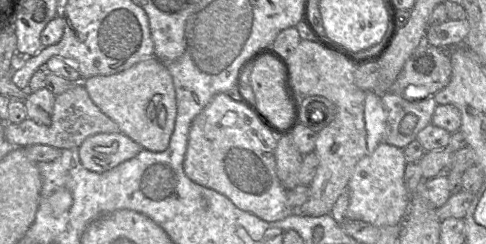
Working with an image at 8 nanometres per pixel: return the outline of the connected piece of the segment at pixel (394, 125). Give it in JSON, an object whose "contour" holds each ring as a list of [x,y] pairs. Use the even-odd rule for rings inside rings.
{"contour":[[[390,91],[381,95],[381,103],[385,111],[382,142],[399,149],[404,149],[431,123],[437,106],[433,97],[409,101]]]}

